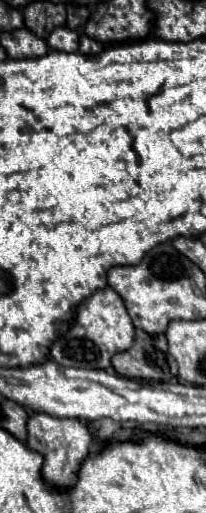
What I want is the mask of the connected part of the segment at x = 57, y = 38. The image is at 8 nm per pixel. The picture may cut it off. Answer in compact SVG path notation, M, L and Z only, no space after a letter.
M56 27L50 37L46 39L48 47L50 49L56 49L56 51L66 51L66 53L74 53L78 51L78 31L76 29L70 29L70 27Z

